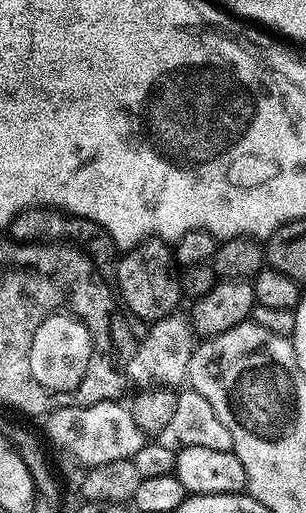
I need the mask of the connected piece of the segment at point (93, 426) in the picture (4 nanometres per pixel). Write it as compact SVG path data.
M101 401L95 405L60 407L45 414L45 440L63 449L70 457L75 457L82 467L112 463L116 459L133 459L136 451L146 444L147 434L136 427L129 408L118 401Z

